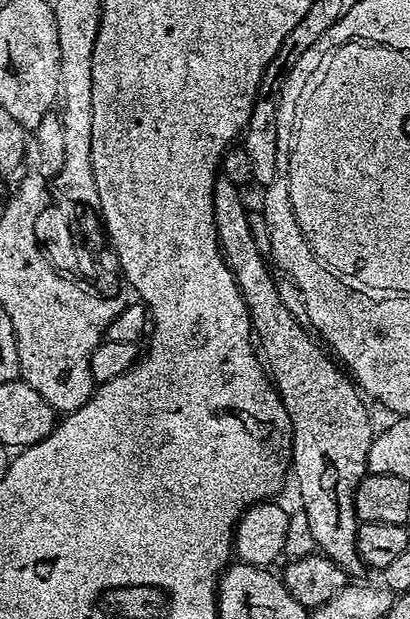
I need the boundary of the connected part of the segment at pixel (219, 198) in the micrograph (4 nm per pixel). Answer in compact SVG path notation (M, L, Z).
M225 176L216 180L213 204L218 242L246 301L261 357L284 408L288 408L288 420L292 420L292 476L300 484L301 509L308 518L316 547L348 576L354 576L364 570L356 544L359 520L355 512L355 490L368 473L366 457L368 448L372 448L376 426L370 423L367 399L349 373L327 353L317 337L305 331L303 319L298 319L282 299L254 239L242 194L240 187Z

